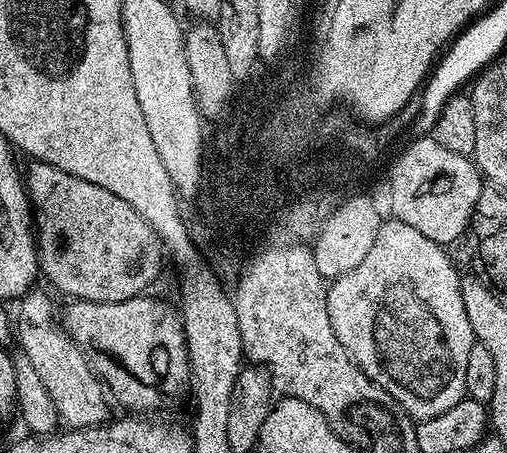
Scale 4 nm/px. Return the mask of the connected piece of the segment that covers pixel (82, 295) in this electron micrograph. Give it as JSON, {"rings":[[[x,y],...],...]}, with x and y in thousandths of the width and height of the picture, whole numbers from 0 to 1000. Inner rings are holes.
{"rings":[[[65,358],[55,366],[57,373],[53,369],[47,373],[45,395],[49,419],[57,428],[57,448],[69,461],[69,528],[73,532],[73,581],[79,607],[91,609],[124,651],[136,653],[128,658],[178,662],[179,667],[243,667],[280,651],[292,638],[286,634],[318,600],[321,550],[318,532],[302,514],[302,501],[270,470],[266,455],[243,446],[243,437],[235,437],[235,428],[227,428],[219,419],[203,419],[203,411],[195,411],[187,402],[164,402],[164,393],[148,393],[148,384],[132,384],[108,366],[93,366],[79,358]]]}

